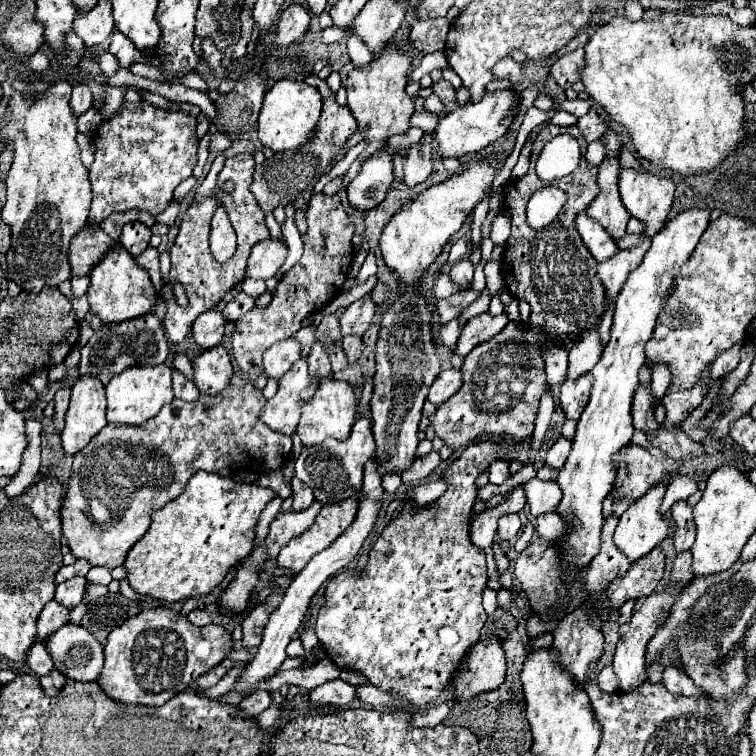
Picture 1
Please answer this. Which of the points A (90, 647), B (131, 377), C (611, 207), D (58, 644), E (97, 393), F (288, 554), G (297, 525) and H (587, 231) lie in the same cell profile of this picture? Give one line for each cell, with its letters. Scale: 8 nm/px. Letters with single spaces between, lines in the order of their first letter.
A D
B
C
E
F
G
H

